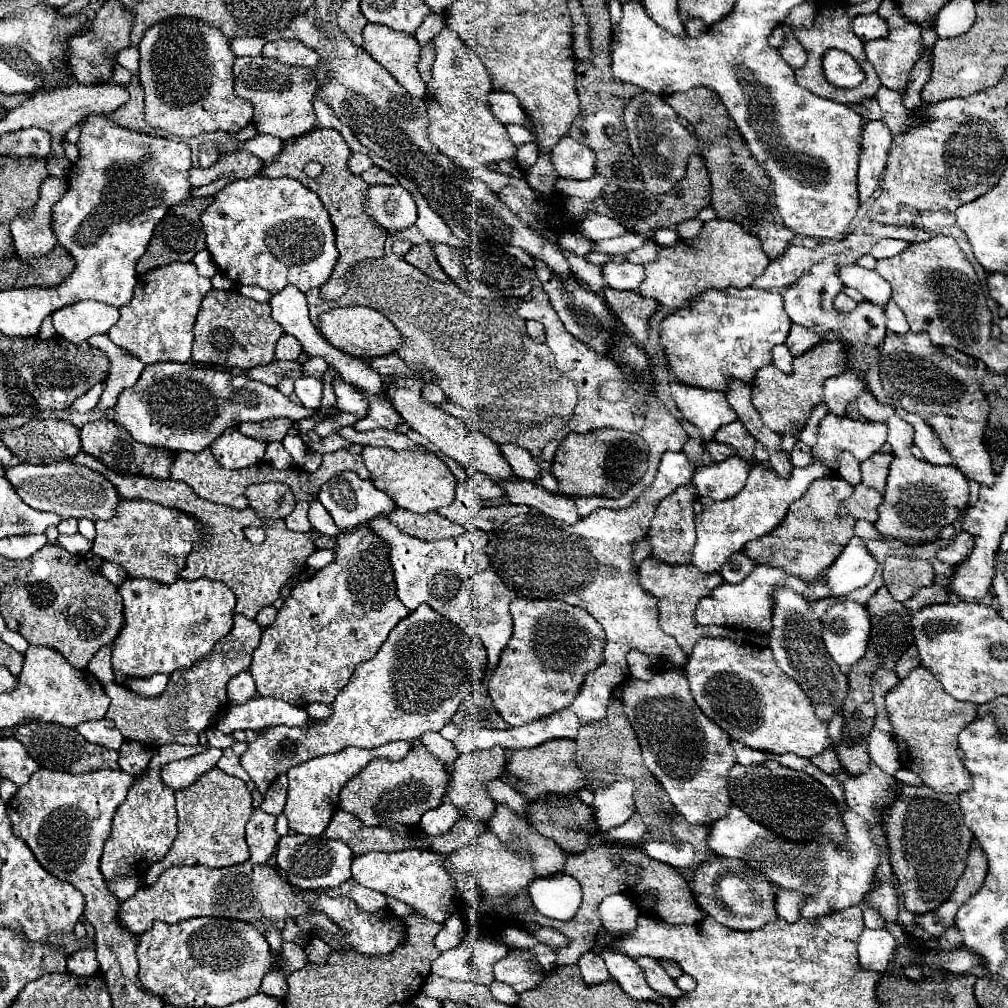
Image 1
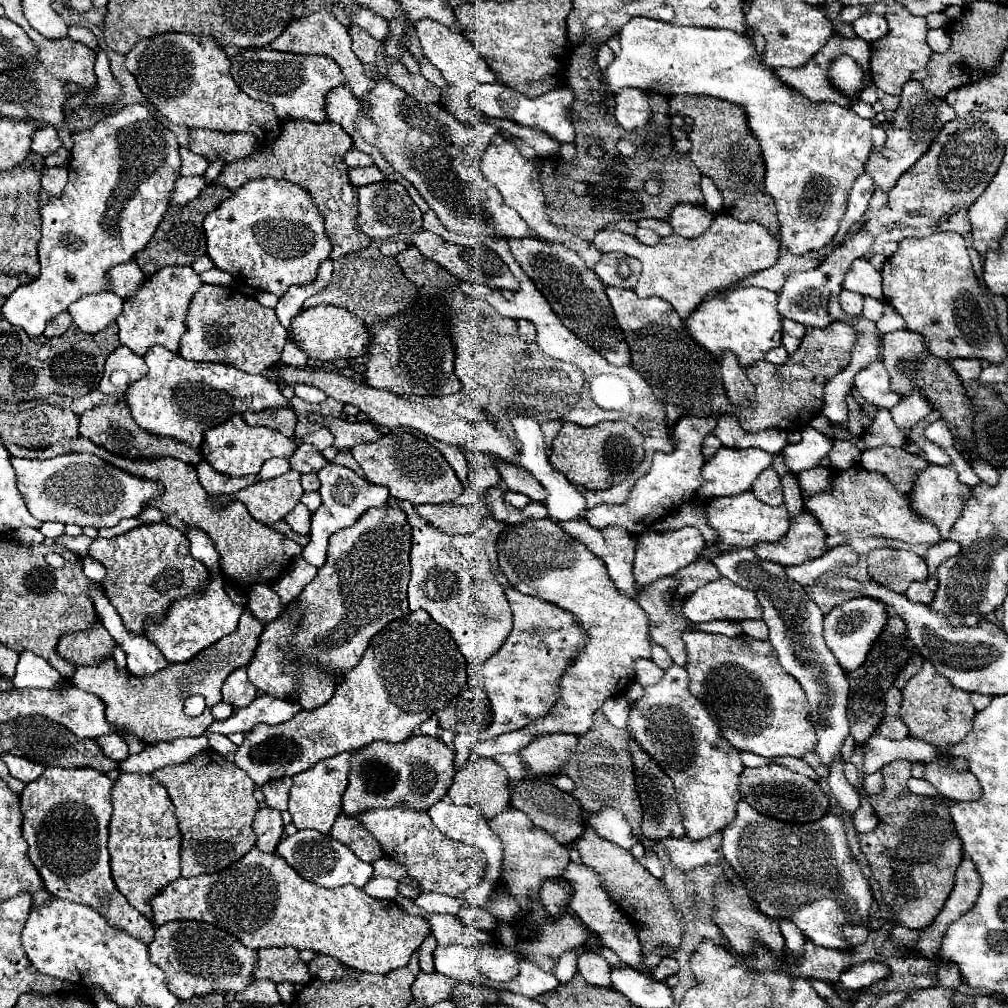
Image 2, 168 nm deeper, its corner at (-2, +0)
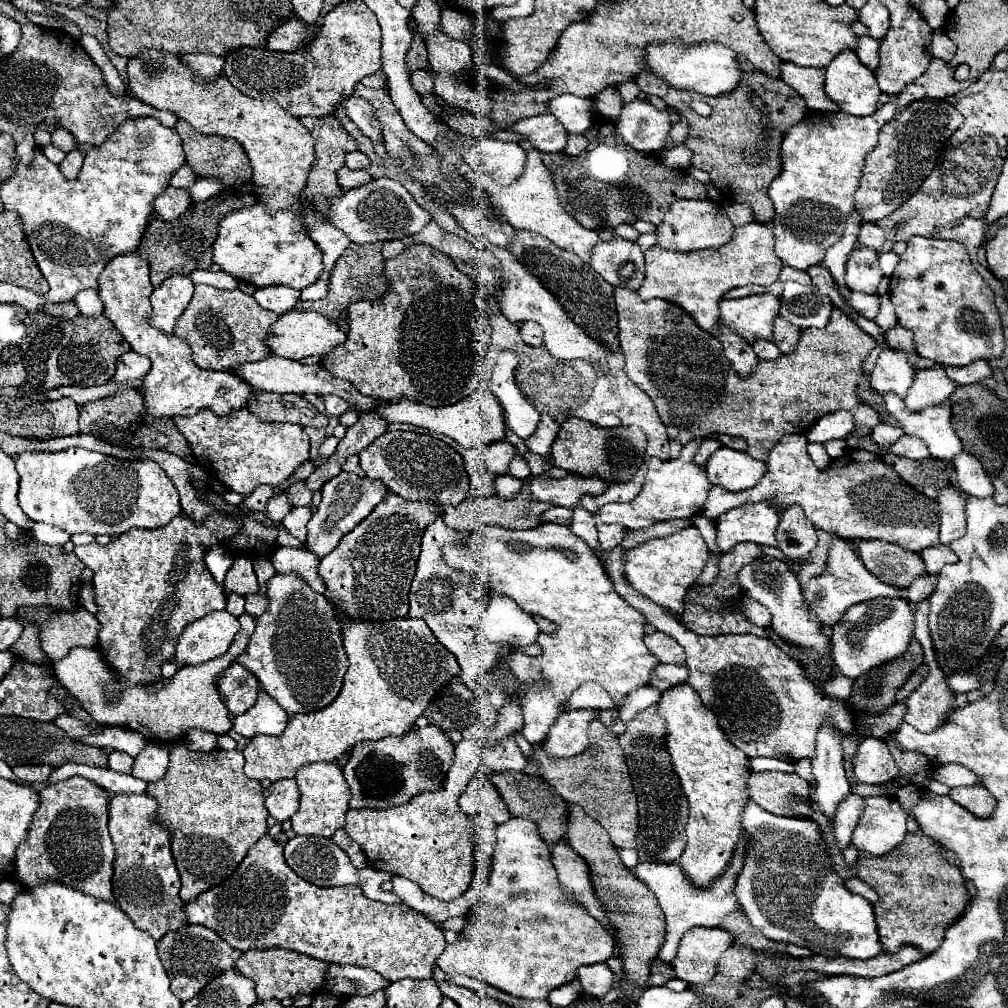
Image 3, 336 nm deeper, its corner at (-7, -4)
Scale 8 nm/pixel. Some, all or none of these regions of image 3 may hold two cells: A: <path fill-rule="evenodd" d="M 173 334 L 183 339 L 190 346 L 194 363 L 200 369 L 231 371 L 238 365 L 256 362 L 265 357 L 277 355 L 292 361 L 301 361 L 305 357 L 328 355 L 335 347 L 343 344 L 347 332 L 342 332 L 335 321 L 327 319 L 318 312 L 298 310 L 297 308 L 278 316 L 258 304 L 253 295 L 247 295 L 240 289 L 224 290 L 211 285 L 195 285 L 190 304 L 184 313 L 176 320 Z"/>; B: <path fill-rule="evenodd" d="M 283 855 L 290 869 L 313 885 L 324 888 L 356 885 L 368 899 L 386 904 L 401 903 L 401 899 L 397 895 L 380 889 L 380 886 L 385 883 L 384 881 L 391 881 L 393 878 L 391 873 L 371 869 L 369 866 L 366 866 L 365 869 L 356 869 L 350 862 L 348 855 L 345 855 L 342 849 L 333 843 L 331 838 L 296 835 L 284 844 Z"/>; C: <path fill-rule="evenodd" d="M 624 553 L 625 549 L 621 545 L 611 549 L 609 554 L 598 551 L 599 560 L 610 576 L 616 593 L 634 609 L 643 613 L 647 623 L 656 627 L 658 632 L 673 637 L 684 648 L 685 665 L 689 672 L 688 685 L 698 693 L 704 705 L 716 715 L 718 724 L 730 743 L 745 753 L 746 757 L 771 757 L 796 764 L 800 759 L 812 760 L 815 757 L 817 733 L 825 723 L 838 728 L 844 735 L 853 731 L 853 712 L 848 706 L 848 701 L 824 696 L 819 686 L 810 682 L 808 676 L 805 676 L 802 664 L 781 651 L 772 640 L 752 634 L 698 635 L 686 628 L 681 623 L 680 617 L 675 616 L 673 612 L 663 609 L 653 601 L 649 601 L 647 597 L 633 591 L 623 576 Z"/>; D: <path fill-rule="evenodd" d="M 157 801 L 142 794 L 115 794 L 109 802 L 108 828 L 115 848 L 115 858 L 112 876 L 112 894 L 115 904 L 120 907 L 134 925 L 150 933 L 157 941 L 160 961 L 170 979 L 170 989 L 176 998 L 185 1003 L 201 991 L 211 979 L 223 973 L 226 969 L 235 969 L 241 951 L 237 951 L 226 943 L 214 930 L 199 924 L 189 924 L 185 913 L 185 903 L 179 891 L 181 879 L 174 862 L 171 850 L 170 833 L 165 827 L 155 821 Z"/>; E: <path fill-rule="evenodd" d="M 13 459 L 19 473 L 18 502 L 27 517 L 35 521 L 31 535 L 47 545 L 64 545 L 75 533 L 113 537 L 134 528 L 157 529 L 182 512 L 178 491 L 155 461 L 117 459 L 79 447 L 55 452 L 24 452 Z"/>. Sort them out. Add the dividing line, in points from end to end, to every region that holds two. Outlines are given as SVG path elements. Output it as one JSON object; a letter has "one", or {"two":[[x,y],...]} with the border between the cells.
{"A":{"two":[[279,316],[269,326],[267,335],[264,338],[265,344],[271,353]]},"B":"one","C":"one","D":{"two":[[189,924],[176,930],[170,930],[157,942]]},"E":{"two":[[35,522],[46,522],[65,530],[71,535]]}}

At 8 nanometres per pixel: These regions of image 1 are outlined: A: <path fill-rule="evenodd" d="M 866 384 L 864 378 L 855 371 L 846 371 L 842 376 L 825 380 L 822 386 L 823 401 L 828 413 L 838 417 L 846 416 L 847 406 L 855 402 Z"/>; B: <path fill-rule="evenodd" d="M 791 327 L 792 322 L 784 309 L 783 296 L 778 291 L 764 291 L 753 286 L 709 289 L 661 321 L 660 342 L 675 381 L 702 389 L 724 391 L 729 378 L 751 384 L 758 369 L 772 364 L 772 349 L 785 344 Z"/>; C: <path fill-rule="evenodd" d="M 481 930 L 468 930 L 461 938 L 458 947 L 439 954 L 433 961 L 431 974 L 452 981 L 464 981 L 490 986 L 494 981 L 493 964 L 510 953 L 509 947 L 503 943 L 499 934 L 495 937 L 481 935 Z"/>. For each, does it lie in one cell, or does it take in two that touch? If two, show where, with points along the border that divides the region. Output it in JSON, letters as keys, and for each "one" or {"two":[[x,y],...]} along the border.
{"A":"one","B":"one","C":"one"}

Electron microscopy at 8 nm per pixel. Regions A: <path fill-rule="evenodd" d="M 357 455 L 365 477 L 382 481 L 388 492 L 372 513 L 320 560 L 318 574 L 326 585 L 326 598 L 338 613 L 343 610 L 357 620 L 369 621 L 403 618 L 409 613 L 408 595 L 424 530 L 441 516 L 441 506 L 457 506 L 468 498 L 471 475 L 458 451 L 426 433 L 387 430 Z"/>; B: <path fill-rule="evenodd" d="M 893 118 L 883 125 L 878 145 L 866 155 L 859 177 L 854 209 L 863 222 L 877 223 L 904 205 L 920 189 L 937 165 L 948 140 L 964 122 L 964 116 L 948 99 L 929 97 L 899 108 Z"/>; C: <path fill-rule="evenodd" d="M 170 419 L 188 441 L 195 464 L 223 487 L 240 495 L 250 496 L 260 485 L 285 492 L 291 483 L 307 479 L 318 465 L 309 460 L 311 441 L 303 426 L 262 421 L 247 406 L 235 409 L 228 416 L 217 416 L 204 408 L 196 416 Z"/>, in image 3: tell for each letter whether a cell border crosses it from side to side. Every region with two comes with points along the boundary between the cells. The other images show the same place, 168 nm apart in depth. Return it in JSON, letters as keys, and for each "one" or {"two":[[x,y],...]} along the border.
{"A":{"two":[[388,490],[404,499],[426,500],[440,506]]},"B":"one","C":{"two":[[308,460],[306,459],[302,462],[278,490]]}}

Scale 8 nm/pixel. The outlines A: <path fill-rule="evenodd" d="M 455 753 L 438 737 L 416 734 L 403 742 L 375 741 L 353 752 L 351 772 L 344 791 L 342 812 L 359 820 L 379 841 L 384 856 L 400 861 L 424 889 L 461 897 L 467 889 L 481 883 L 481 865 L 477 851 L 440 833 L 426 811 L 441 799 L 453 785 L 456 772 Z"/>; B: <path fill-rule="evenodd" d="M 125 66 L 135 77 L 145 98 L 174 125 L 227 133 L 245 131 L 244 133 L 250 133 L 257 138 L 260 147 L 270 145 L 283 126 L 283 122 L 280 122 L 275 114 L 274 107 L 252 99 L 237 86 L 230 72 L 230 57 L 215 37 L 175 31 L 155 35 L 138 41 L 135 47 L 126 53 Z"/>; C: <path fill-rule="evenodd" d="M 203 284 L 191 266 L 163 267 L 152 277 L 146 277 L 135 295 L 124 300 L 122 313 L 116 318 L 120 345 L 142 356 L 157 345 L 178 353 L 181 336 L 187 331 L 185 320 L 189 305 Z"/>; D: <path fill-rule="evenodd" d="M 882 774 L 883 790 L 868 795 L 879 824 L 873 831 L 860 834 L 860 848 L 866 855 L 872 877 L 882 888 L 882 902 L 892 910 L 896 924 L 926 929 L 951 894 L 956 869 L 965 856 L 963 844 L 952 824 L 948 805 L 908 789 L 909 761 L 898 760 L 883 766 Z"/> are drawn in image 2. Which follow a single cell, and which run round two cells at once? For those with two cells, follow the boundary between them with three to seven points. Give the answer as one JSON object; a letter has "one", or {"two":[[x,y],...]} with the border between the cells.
{"A":{"two":[[425,811],[415,810],[405,805],[397,805],[365,810],[356,817]]},"B":"one","C":"one","D":"one"}

